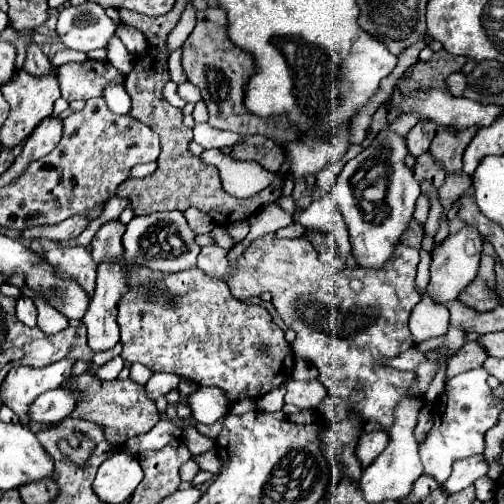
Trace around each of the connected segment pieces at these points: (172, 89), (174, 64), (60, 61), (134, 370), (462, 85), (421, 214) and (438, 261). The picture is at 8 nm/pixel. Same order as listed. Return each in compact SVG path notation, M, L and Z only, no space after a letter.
M172 81L168 82L163 88L163 96L166 97L166 101L170 103L170 105L174 105L174 107L184 107L186 105L186 101L178 95L178 89L175 83Z
M182 48L172 52L168 59L169 73L172 81L187 80L187 76L181 66Z
M65 49L63 51L57 52L52 60L51 63L55 67L59 67L65 63L69 62L84 62L88 59L86 53L82 53L80 51L74 51L72 49Z
M132 363L130 365L130 379L134 383L140 383L140 385L146 385L146 381L152 377L152 371L140 363Z
M452 73L446 79L446 85L448 85L448 89L450 89L452 95L462 95L464 89L466 89L466 75L464 73Z
M424 193L418 201L416 201L415 211L414 211L414 218L416 221L426 221L426 217L428 217L428 211L430 211L430 201L428 201L428 195Z
M464 225L458 233L450 235L442 245L438 245L432 251L432 263L430 263L430 285L428 285L428 295L436 303L446 303L454 301L460 291L476 277L478 263L480 263L480 251L482 251L484 237L476 231L474 225Z

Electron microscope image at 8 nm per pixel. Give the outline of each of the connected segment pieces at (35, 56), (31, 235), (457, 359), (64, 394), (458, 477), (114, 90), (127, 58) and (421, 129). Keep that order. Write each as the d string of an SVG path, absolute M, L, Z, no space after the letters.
M30 45L28 47L28 55L26 55L26 61L24 61L24 71L28 71L30 75L48 75L52 71L52 65L48 61L48 57L40 51L38 45Z
M74 215L62 223L56 225L40 225L40 227L30 227L22 231L24 239L52 239L52 241L62 241L62 239L74 239L78 237L88 225L88 219Z
M468 341L450 361L446 367L446 379L456 377L458 373L482 367L482 363L488 359L486 351L476 343L476 341Z
M52 389L52 391L38 395L32 401L32 407L28 409L28 413L30 413L28 417L30 417L30 421L40 421L40 423L60 421L60 419L64 419L64 415L70 415L74 411L76 401L78 401L76 391Z
M474 455L474 457L468 457L468 459L460 459L460 461L454 463L452 475L442 485L442 491L448 493L448 495L458 493L458 491L470 487L476 479L484 477L486 473L488 473L488 467L486 467L486 461L484 461L482 455Z
M114 83L114 87L108 85L108 87L104 89L104 99L106 99L108 107L110 107L114 113L126 115L126 113L130 111L130 107L132 107L126 89L124 89L122 85L116 85L116 83Z
M114 35L108 45L106 45L106 53L108 53L108 61L118 69L122 71L124 75L128 75L134 67L134 59L132 55L128 53L128 49L124 47L124 43L118 39L118 35Z
M422 121L416 127L412 127L410 133L406 135L408 153L414 155L414 157L426 153L434 135L436 135L436 125L432 125L432 121Z

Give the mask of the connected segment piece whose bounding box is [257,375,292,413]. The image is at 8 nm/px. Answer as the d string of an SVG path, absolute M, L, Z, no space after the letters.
M292 376L288 377L280 387L273 389L271 392L257 399L257 409L262 412L280 411L284 405L284 396L286 393L286 383L292 380Z

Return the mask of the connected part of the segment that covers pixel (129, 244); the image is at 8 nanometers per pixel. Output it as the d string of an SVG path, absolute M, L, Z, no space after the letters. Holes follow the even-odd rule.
M166 211L166 213L154 213L154 215L144 215L144 217L134 217L124 233L124 257L132 259L136 263L142 263L154 271L164 271L164 273L174 273L174 271L184 271L188 267L196 265L196 257L200 253L200 247L194 241L196 233L188 227L184 215L180 211ZM176 233L182 237L184 247L174 249L168 243L168 237Z

